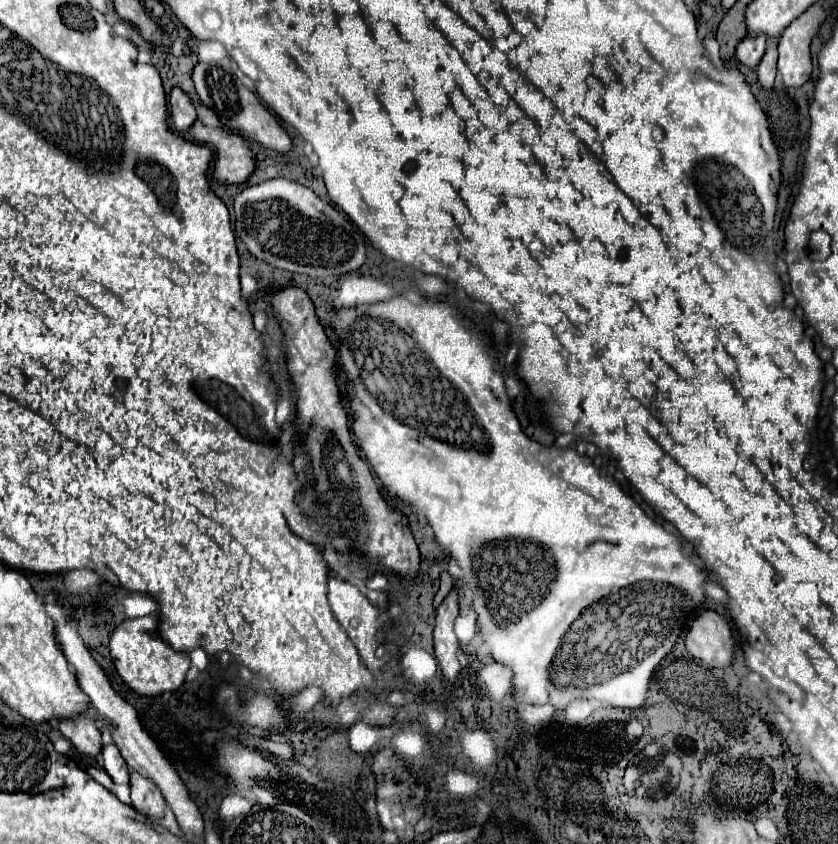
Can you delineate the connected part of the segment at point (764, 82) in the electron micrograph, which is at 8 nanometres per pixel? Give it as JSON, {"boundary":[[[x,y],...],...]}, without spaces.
{"boundary":[[[772,38],[768,42],[768,48],[766,48],[766,54],[762,58],[762,62],[758,64],[758,82],[764,90],[770,90],[774,86],[774,78],[776,78],[776,38]]]}

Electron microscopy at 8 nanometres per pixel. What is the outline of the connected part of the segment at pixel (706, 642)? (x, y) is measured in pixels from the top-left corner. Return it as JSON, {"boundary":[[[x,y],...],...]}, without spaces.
{"boundary":[[[702,612],[686,634],[688,652],[708,668],[728,668],[734,660],[736,640],[730,624],[716,612]]]}

